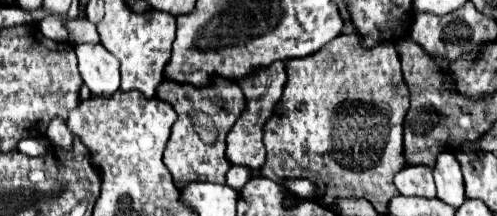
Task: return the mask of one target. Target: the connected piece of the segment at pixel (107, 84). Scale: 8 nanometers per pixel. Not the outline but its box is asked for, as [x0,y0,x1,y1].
[76,44,120,98]

